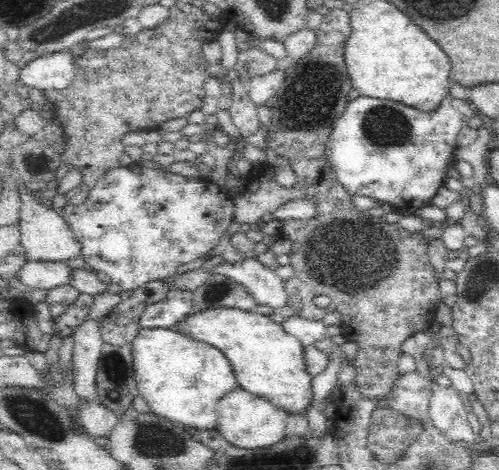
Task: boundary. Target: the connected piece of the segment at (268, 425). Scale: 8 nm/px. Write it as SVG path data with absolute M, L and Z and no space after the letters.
M239 386L220 398L215 410L217 411L219 434L234 447L250 450L262 449L272 447L287 437L288 414L282 409L277 409L271 403L244 391Z

